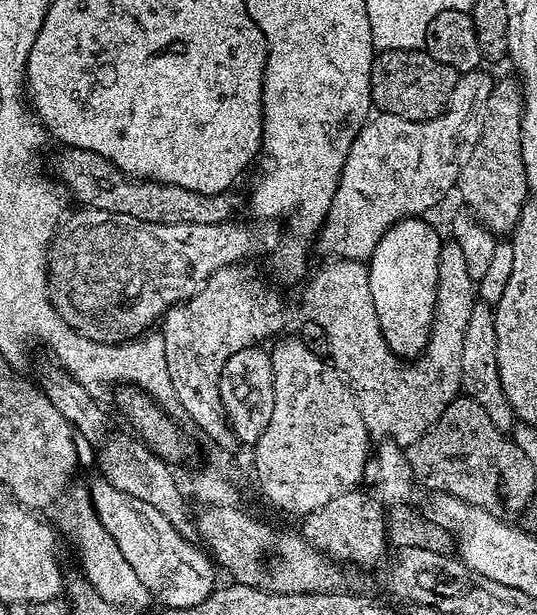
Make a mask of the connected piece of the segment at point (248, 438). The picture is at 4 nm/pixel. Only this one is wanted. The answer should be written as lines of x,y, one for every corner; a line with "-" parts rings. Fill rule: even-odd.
261,347
244,349
223,367
221,376
221,398
225,408
225,416
233,426
233,432
249,444
256,446
257,440
267,431
267,423
271,423
271,411
275,411
275,391
273,390
273,368
269,353

